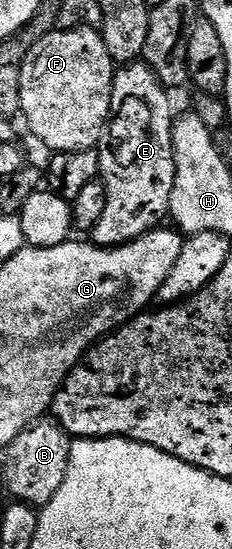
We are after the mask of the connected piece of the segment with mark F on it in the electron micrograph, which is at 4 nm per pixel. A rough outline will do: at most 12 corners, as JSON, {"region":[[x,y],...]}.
{"region":[[56,30],[21,66],[21,116],[52,153],[94,149],[109,122],[77,108],[77,42]]}

